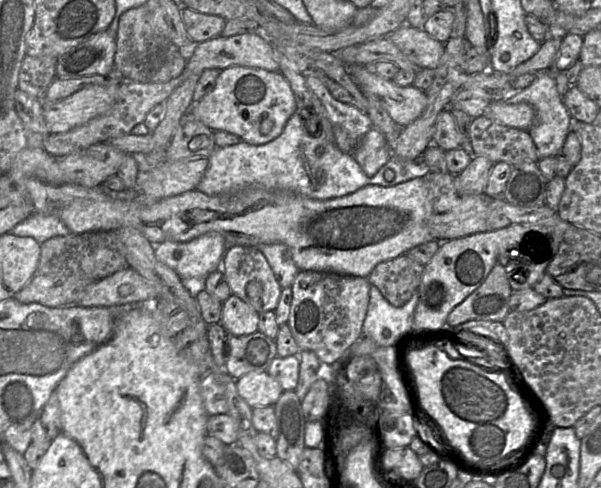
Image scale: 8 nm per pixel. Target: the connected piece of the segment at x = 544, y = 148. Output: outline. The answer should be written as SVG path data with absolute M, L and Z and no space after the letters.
M550 69L538 71L535 80L528 87L502 100L506 104L526 102L534 107L535 118L528 133L536 145L539 159L556 157L561 154L567 135L572 130L571 115L563 103L563 97L557 90L554 71Z

